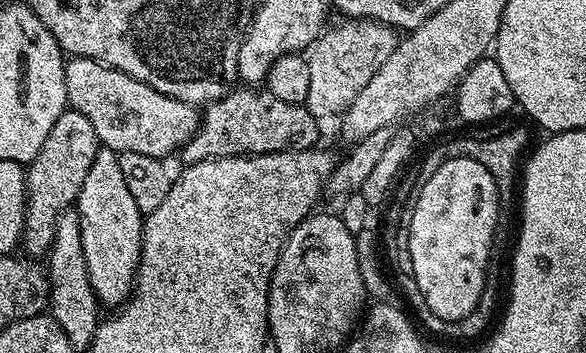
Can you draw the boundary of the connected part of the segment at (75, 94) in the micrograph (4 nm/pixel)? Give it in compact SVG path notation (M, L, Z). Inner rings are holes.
M69 58L64 64L66 73L66 97L68 107L73 111L82 113L82 117L90 120L94 125L94 133L98 133L101 144L109 147L111 151L133 151L146 153L146 157L167 160L168 155L179 152L192 138L200 127L201 112L193 104L178 101L166 93L158 93L158 89L150 89L142 81L130 77L113 67L103 67L93 59Z

